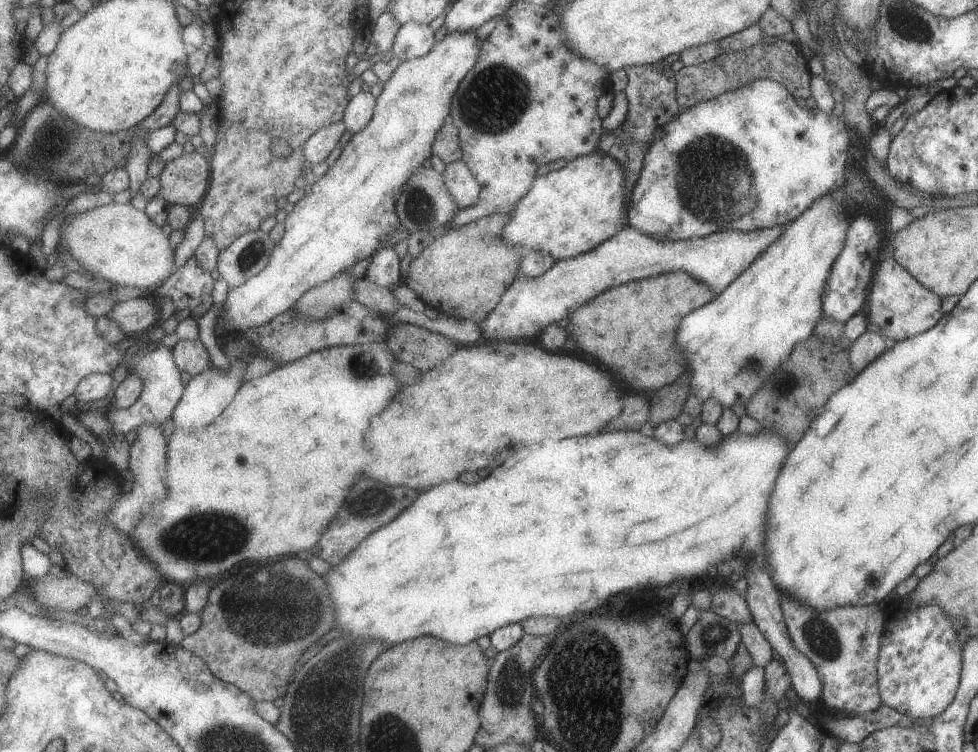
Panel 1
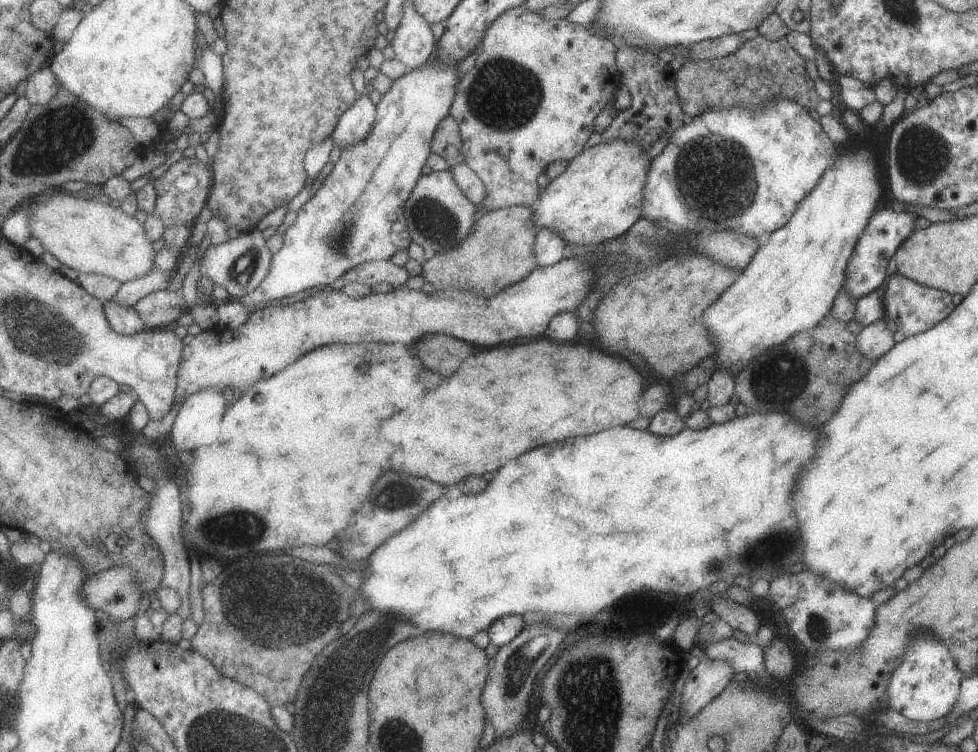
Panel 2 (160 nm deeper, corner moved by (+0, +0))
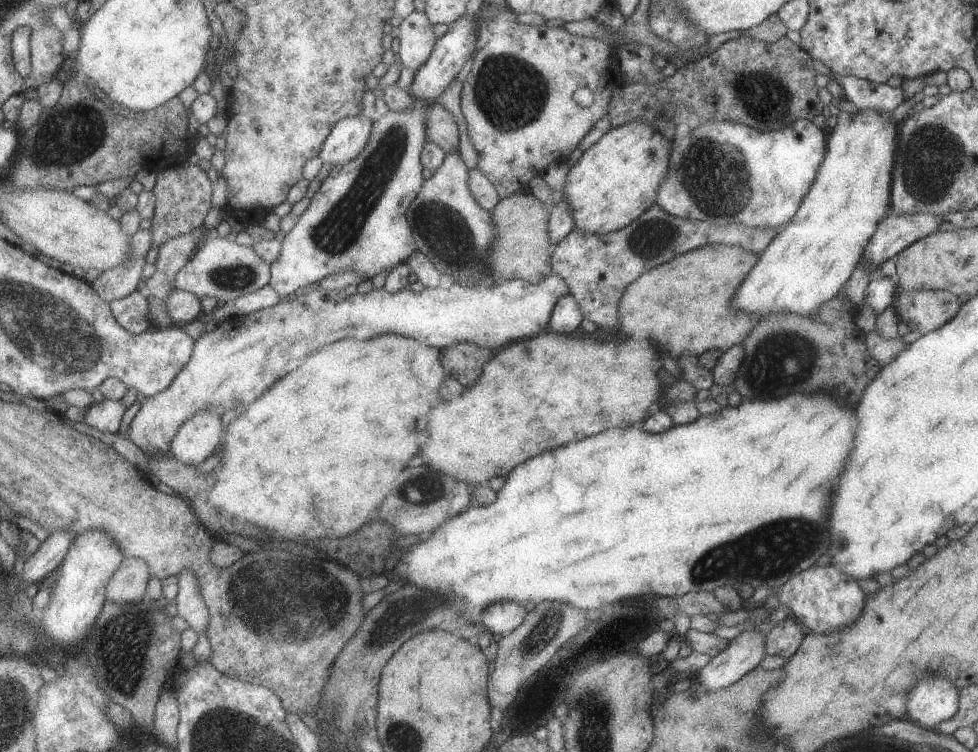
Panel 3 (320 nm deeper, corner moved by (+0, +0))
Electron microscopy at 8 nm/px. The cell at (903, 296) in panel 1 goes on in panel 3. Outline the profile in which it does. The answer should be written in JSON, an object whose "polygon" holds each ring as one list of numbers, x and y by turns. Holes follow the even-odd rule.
{"polygon":[[898,288,898,293,893,302,893,308,899,321,904,322,909,331,916,331,919,334,934,331,957,314,960,304,955,295,944,290,921,289,920,291,903,291]]}

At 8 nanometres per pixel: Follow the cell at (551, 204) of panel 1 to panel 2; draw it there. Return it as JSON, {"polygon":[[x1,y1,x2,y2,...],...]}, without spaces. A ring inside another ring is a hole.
{"polygon":[[613,139,585,148,538,195,533,206,532,221,537,229,545,227,556,230,567,245,594,245,621,236,642,216,642,188,650,160,650,156,635,141]]}

